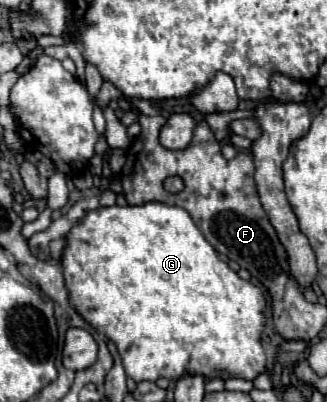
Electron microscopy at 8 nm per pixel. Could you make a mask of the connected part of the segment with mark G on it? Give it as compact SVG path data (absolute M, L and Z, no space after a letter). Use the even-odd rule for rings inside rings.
M162 202L140 206L114 204L90 210L66 236L62 268L70 306L116 344L126 376L134 382L156 382L160 376L178 380L182 374L190 374L190 370L198 370L206 378L240 376L254 380L266 370L266 354L260 344L264 294L218 258L186 210Z

